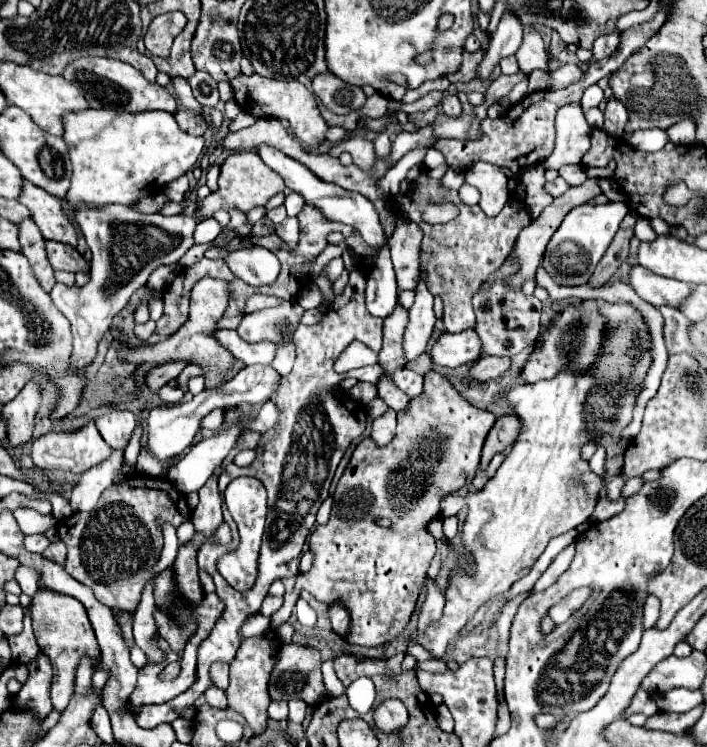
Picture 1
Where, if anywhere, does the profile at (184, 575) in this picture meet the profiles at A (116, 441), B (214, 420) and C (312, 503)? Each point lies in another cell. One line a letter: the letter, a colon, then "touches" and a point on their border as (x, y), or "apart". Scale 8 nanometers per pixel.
A: apart
B: apart
C: touches (196, 556)

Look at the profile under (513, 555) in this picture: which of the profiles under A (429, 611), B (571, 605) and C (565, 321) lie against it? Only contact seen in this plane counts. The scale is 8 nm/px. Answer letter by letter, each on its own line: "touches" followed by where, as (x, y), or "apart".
A: touches (435, 620)
B: apart
C: touches (596, 355)

